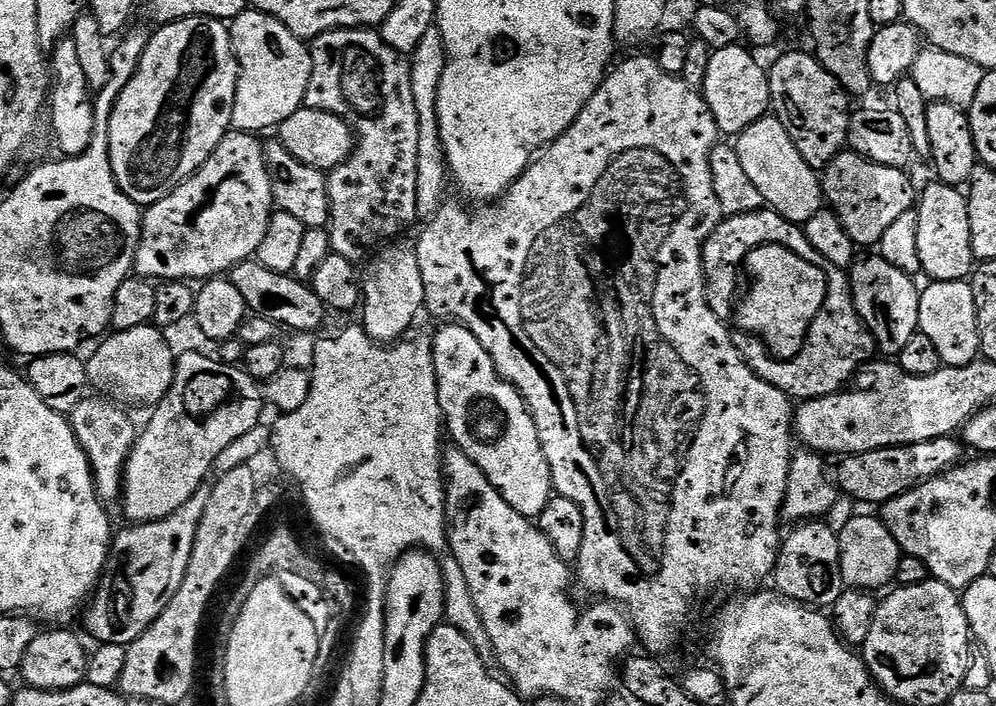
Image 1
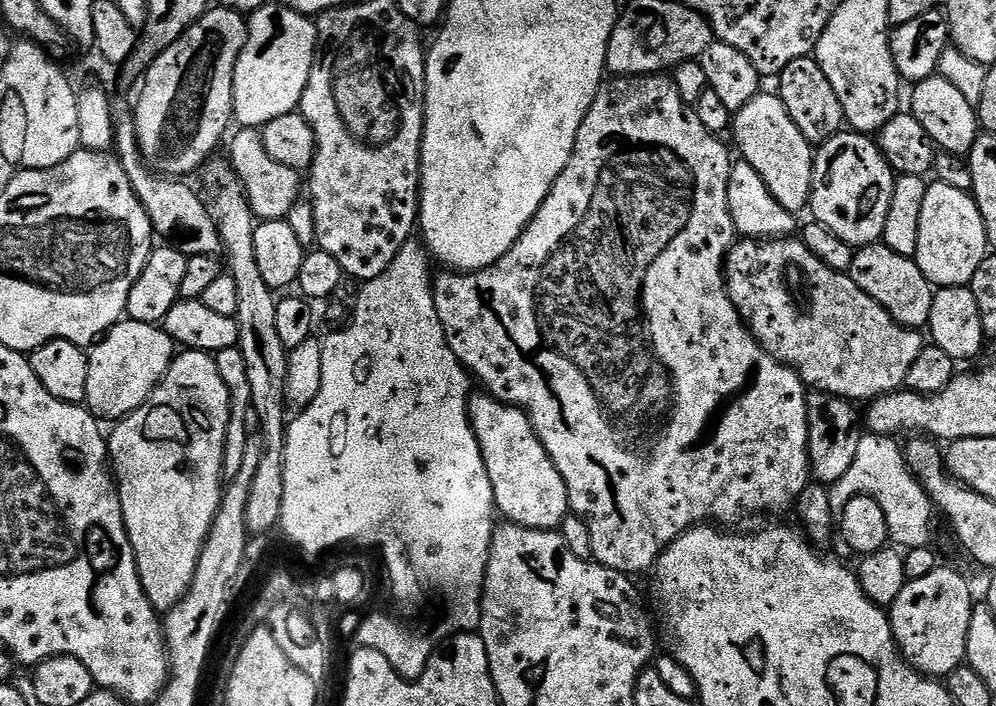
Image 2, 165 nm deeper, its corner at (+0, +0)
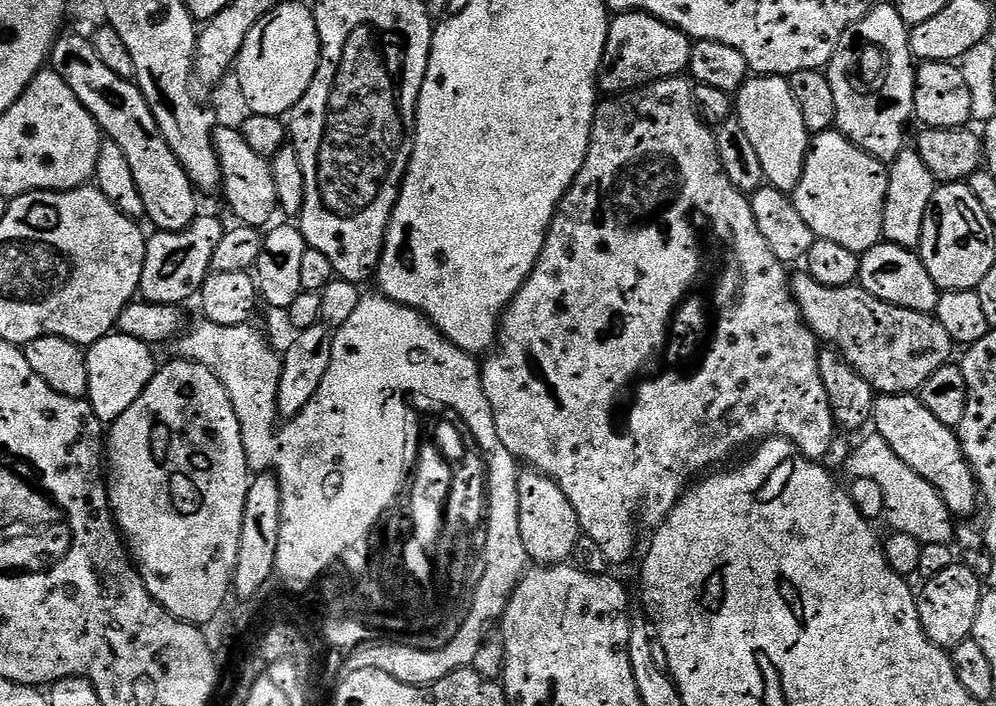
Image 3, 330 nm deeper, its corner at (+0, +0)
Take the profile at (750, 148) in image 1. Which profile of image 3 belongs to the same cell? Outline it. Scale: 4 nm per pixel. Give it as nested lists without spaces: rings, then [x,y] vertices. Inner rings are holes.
[[[757,76],[744,81],[734,100],[735,119],[742,122],[750,143],[762,161],[765,181],[779,192],[793,193],[802,178],[810,147],[810,133],[802,122],[802,110],[790,94],[787,79],[782,76]]]

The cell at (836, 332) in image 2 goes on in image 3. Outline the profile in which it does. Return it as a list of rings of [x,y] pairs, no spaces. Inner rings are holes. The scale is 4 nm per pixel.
[[[804,270],[791,277],[790,287],[792,299],[800,307],[800,318],[817,341],[824,343],[825,340],[828,343],[825,345],[839,352],[878,394],[906,396],[919,393],[930,374],[953,359],[954,345],[950,334],[946,334],[935,315],[887,304],[859,286],[822,286],[822,282]]]

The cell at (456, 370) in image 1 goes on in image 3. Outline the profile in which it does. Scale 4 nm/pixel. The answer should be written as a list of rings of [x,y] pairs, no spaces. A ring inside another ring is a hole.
[[[539,470],[528,471],[532,472],[521,471],[518,480],[519,529],[528,559],[540,566],[571,561],[574,546],[582,535],[578,514],[549,476]]]

